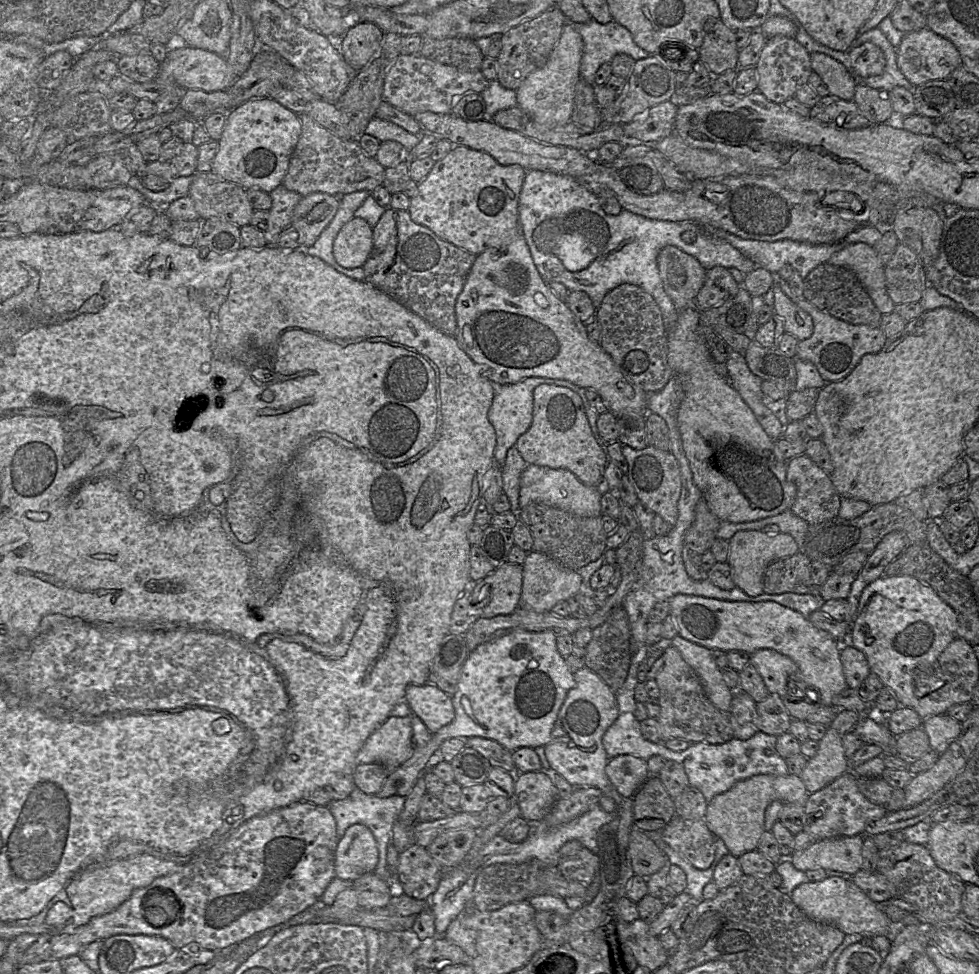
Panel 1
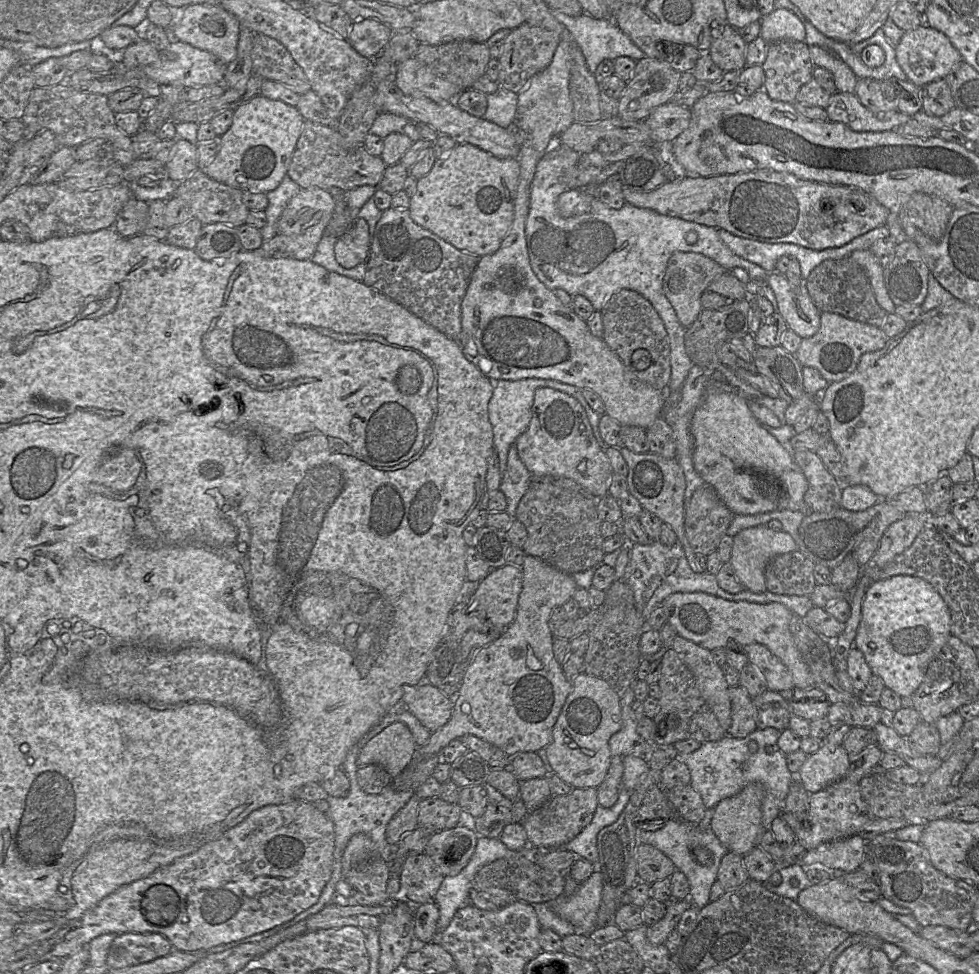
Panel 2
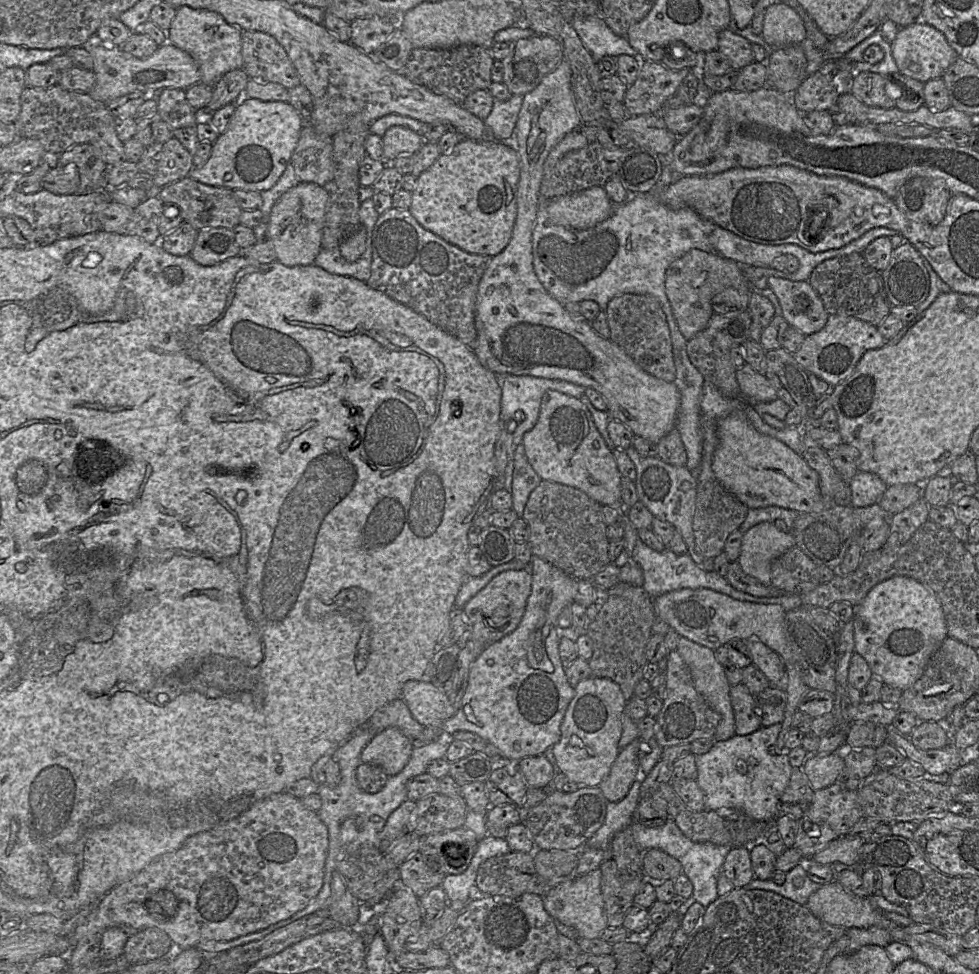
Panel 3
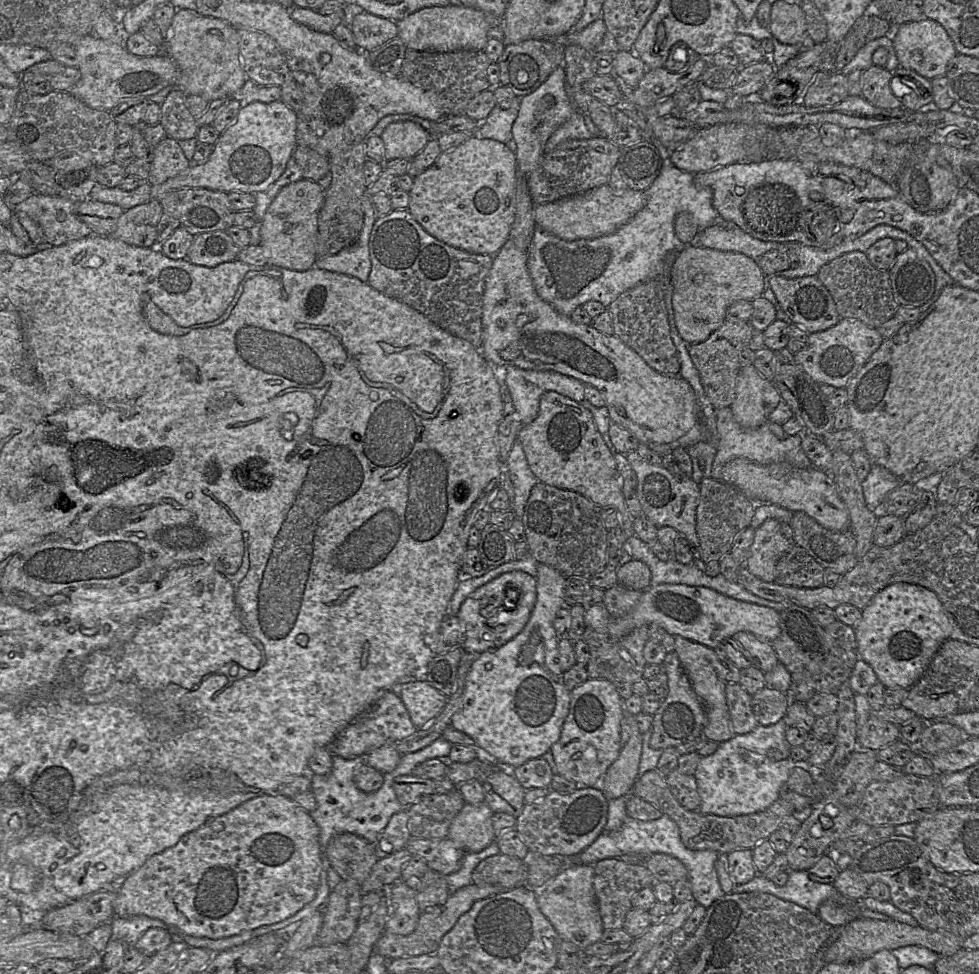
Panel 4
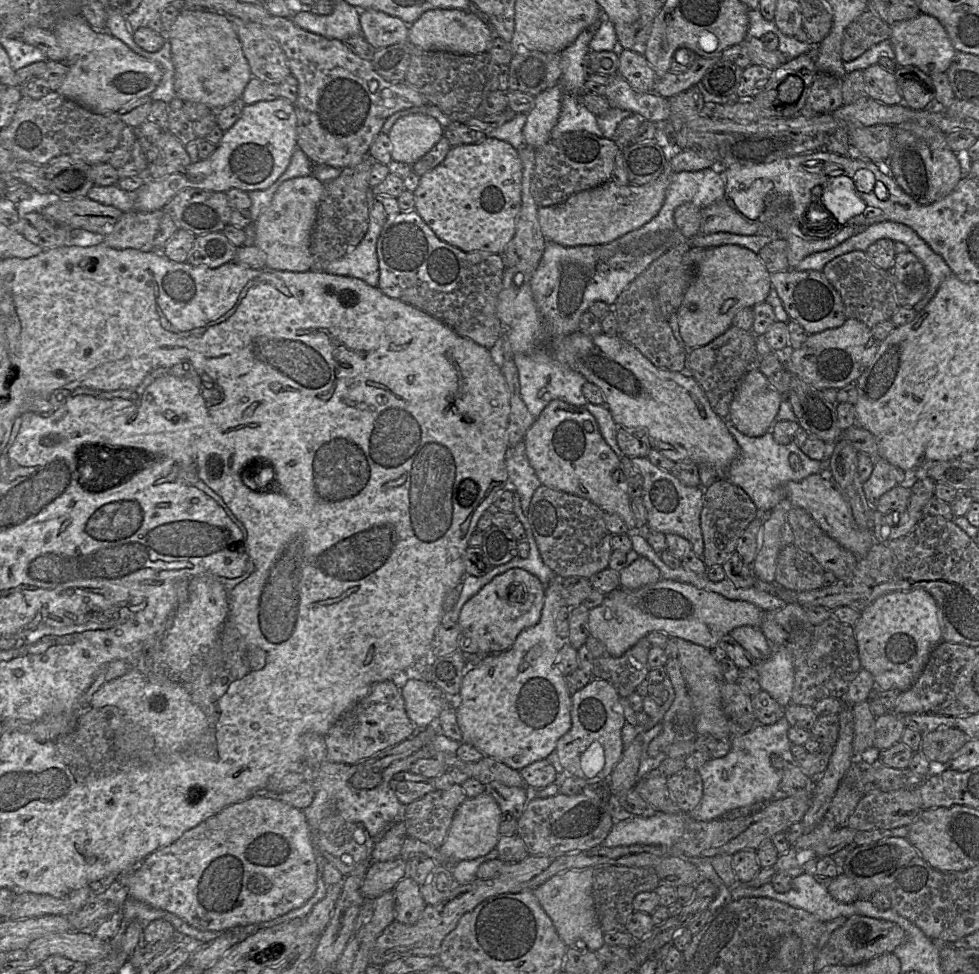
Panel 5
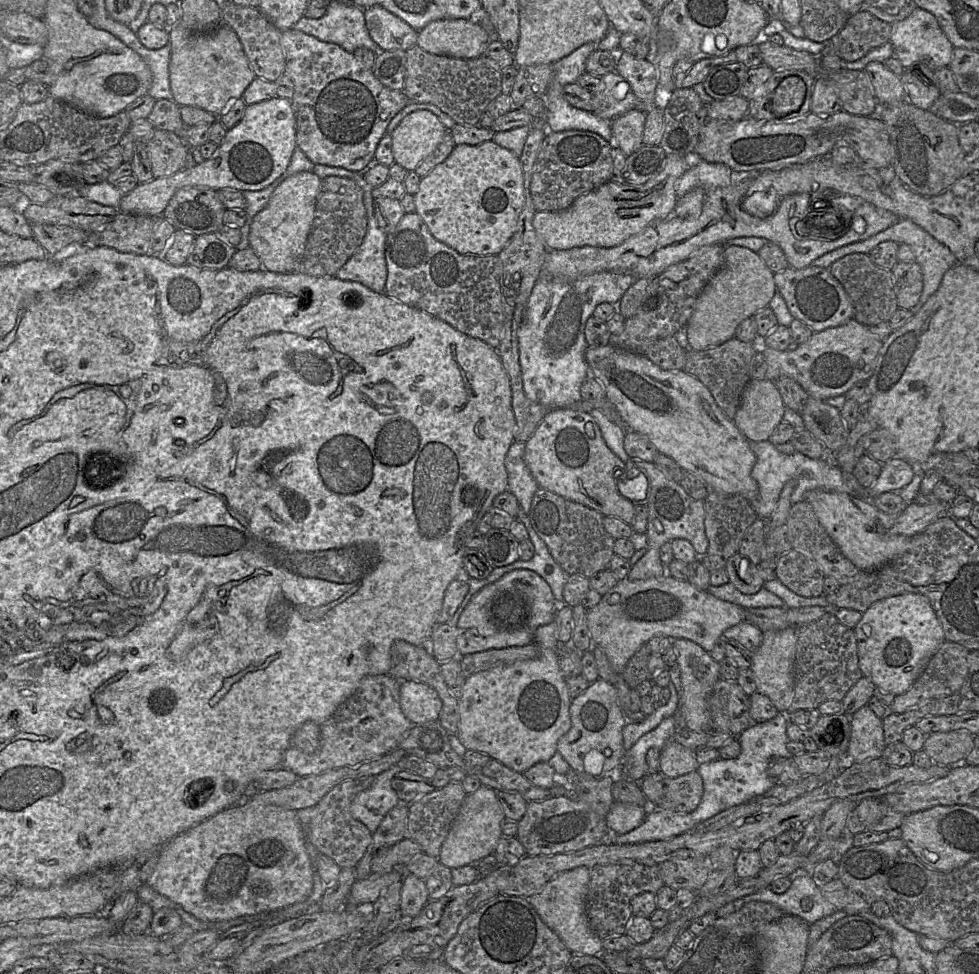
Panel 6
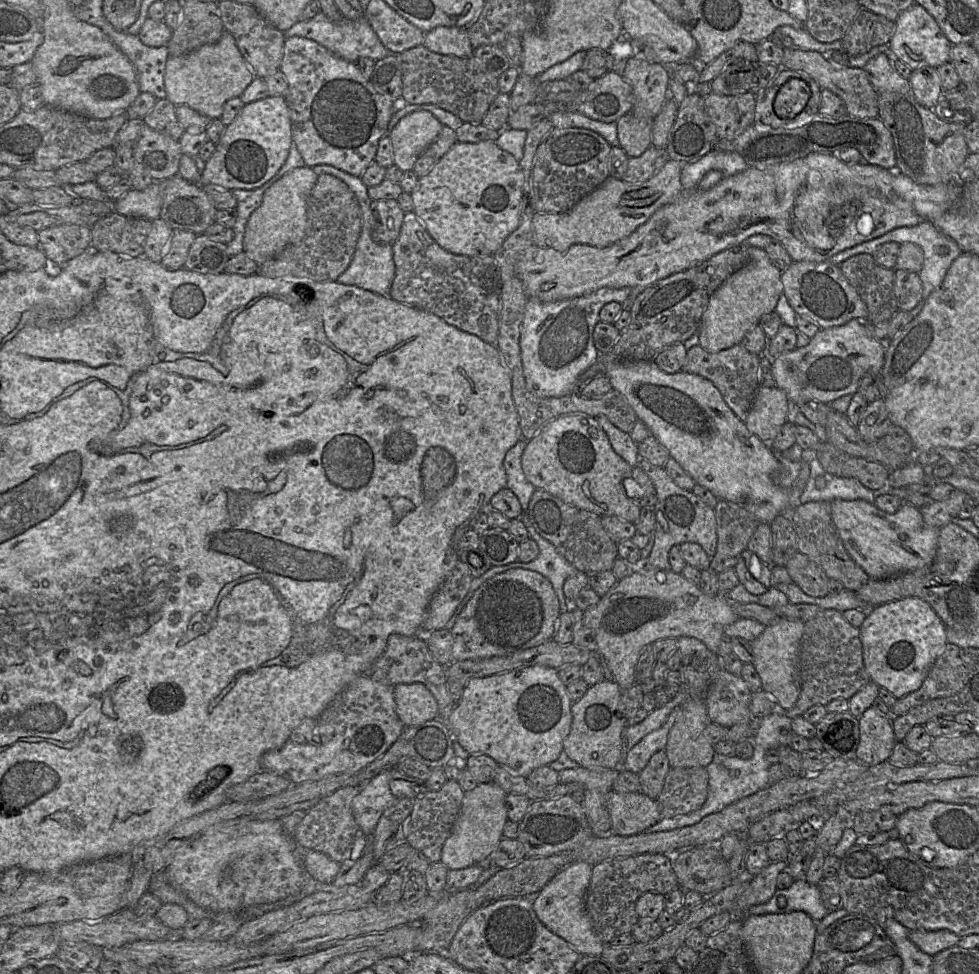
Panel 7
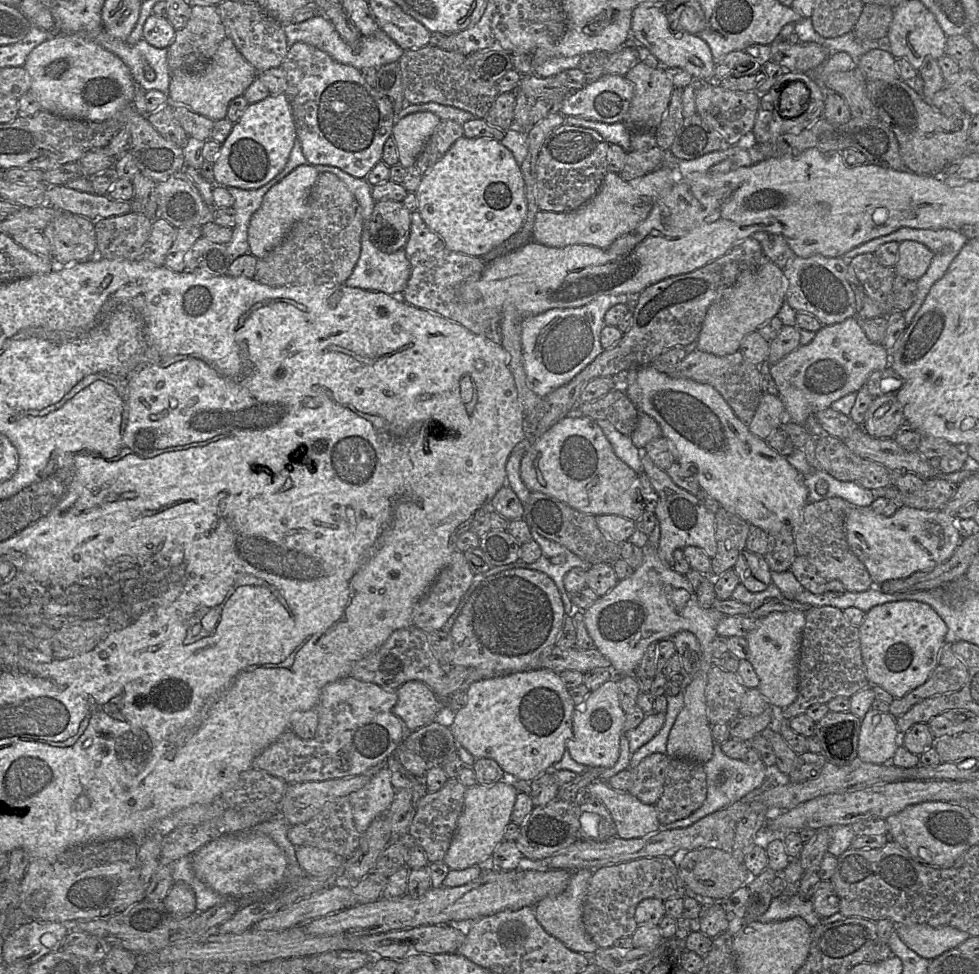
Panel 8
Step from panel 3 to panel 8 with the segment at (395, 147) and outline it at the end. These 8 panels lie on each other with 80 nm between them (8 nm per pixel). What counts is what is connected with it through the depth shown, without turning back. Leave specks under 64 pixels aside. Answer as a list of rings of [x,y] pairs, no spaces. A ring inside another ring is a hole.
[[[414,112],[396,122],[391,137],[395,140],[397,155],[405,169],[415,165],[425,143],[432,135],[440,118],[432,112]]]

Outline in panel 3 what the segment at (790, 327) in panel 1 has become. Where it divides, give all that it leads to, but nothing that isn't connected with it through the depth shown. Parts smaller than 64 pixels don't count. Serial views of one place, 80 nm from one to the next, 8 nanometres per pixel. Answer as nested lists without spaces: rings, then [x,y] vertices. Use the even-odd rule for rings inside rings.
[[[768,276],[767,287],[777,297],[782,317],[789,326],[805,336],[819,332],[825,326],[829,314],[808,281]]]

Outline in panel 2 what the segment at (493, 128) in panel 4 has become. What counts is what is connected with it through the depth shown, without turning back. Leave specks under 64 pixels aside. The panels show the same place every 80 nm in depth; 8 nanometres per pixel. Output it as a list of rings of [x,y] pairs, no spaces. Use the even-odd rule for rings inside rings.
[[[499,87],[495,93],[487,94],[488,105],[483,118],[502,128],[513,129],[517,102],[517,93]]]

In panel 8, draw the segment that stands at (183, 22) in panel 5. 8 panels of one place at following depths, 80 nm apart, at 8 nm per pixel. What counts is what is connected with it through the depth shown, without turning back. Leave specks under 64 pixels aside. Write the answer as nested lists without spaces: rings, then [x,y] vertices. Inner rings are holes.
[[[225,37],[207,66],[200,72],[174,71],[170,77],[168,101],[181,104],[213,121],[226,118],[232,99],[242,96],[257,77],[258,72],[236,48],[230,37]]]

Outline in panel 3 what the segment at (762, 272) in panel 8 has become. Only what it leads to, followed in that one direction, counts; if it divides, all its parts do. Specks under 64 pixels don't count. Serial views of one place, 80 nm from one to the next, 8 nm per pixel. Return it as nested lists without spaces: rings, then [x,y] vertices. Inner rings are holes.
[[[691,249],[668,266],[665,275],[665,293],[679,331],[686,340],[690,340],[707,326],[714,314],[712,299],[715,295],[729,287],[741,292],[754,291],[744,277],[741,266],[747,265],[739,265],[719,254],[699,249]]]

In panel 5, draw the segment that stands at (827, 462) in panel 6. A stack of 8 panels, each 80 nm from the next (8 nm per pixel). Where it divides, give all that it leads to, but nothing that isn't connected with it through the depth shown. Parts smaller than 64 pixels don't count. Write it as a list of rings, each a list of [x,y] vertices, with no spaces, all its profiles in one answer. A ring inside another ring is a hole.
[[[724,419],[725,424],[739,445],[739,455],[733,460],[726,470],[724,480],[741,488],[757,508],[757,517],[763,522],[769,513],[786,499],[786,484],[790,481],[801,481],[812,474],[820,474],[824,478],[831,478],[827,461],[817,461],[806,456],[794,440],[786,445],[775,441],[773,434],[767,432],[760,437],[749,437],[739,432],[730,419]],[[796,454],[800,459],[800,467],[794,469],[790,466],[789,456]]]

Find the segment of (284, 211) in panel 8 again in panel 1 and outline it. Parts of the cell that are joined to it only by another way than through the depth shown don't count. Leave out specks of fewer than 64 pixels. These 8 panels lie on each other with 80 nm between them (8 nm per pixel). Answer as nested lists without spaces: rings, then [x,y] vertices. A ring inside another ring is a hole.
[[[315,192],[301,198],[291,222],[299,234],[299,248],[307,249],[316,242],[338,207],[339,199],[328,193]]]

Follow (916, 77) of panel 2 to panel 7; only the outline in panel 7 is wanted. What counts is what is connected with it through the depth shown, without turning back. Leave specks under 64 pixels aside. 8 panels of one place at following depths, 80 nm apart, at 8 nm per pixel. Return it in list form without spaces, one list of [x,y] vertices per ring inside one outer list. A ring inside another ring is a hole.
[[[914,3],[903,11],[895,21],[895,30],[889,42],[890,54],[906,63],[910,69],[915,70],[924,66],[939,67],[950,61],[949,42],[936,20],[927,10]]]

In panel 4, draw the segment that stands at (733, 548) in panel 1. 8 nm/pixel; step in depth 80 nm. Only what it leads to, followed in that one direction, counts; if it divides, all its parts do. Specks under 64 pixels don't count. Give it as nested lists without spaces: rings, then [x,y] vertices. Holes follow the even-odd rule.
[[[775,519],[765,520],[755,529],[753,542],[749,548],[748,556],[744,562],[744,567],[754,576],[765,582],[774,581],[775,565],[783,552],[790,548],[794,543],[793,538],[785,538],[781,531],[781,523]]]

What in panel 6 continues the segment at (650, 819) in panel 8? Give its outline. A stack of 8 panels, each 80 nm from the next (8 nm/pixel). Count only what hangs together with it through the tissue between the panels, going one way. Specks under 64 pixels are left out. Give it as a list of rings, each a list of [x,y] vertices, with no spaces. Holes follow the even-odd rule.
[[[614,801],[606,815],[606,824],[610,833],[625,834],[640,826],[647,813],[648,808]]]

